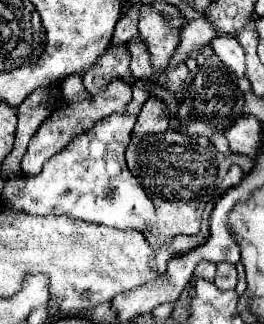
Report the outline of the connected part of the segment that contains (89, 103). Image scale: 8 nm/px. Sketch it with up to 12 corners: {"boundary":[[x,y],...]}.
{"boundary":[[80,74],[62,80],[68,102],[28,142],[22,174],[38,174],[74,136],[124,112],[132,86],[112,80],[86,92]]}

